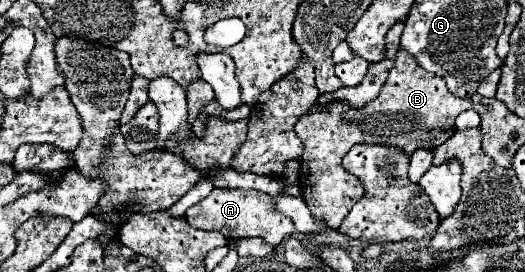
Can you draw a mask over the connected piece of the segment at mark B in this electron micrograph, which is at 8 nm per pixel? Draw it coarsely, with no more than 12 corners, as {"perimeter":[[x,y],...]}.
{"perimeter":[[400,50],[376,100],[296,122],[302,196],[342,224],[364,194],[354,144],[434,150],[472,106]]}

